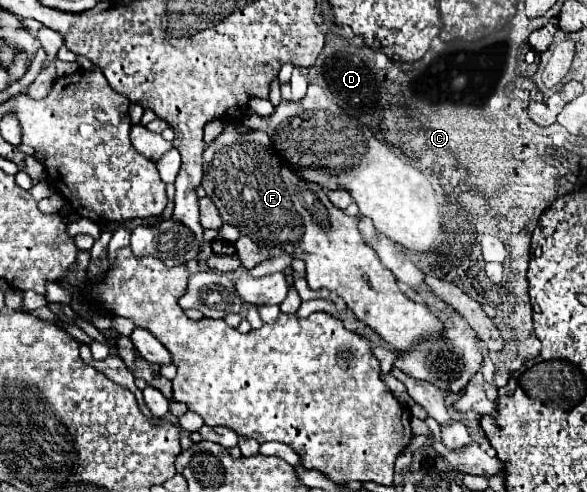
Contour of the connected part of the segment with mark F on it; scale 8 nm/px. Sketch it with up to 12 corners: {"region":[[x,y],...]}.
{"region":[[225,123],[201,187],[255,243],[303,259],[389,347],[441,335],[335,209]]}

